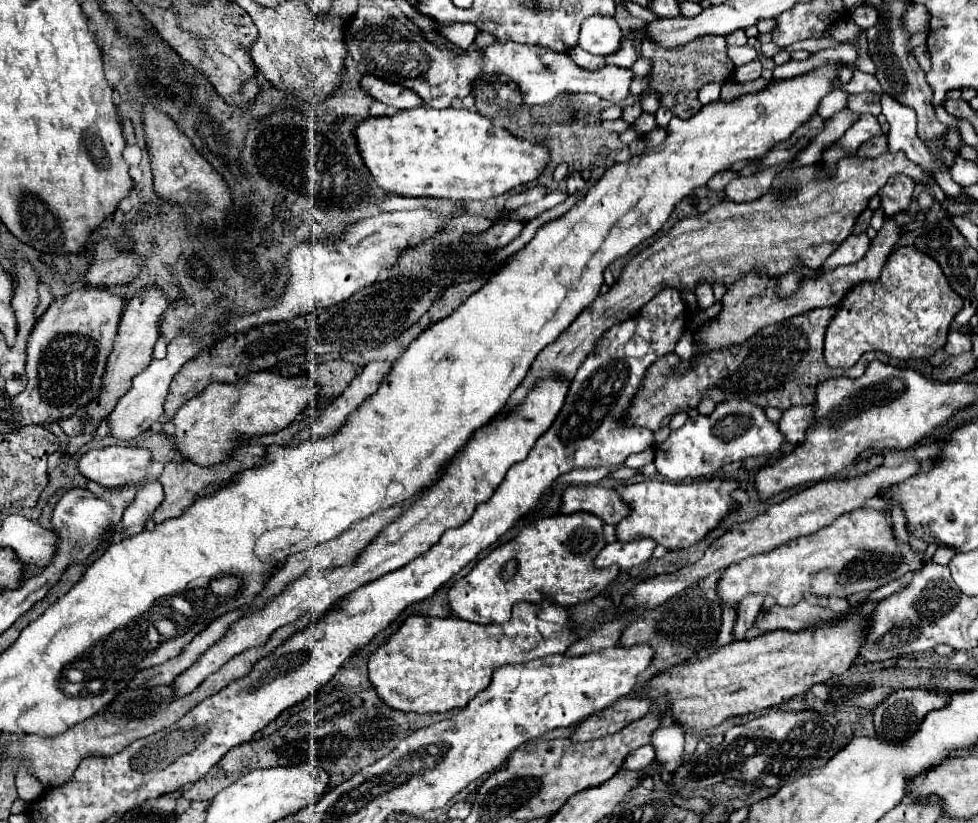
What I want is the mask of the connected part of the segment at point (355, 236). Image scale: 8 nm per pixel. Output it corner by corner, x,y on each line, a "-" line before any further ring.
428,209
416,211
396,211
396,213
380,213
376,217
362,219
354,223
354,227
344,233
342,243
328,249
320,243
302,243
300,247
292,249
288,267
290,267
290,281
282,295
282,301
272,309
262,309
250,315
234,317
226,325
226,333
246,333
252,327
272,323
272,321
288,321
298,315
304,315
316,307
330,307
348,297
352,297
358,289
374,283
378,275
396,263
396,257
408,245
416,245
426,237
438,233
444,227
444,217

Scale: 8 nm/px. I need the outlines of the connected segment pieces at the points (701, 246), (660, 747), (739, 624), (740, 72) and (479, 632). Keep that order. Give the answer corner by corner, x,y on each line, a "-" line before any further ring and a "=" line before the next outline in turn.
882,153
874,159
870,159
870,157
844,157
844,159
840,159
838,171
832,177
826,177
826,169
822,167
822,163
816,163
812,167
796,167
796,169
786,167
782,173
776,175
776,179
772,183
772,189
756,201
734,203
730,199
724,199
718,205
710,207
702,215
684,217
668,233
664,233
652,247
640,251
624,267
624,271
618,277
618,283
606,295
596,297
594,303
590,307
586,307
576,317
576,321
554,343
550,343
546,349
540,351
540,355
536,357
536,361
534,361
532,369
528,371
526,379
512,393
506,407
520,405
524,401
524,397
528,395
528,391
534,387
538,377
556,377
558,375
558,377
564,377
564,379
572,381
578,367
584,363
588,353
594,349
594,345
602,337
602,333
606,329
610,329
612,325
634,317
642,309
642,303
648,303
648,299
652,299
658,291
662,291
666,287
674,287
678,291
694,291
696,285
702,283
702,281
722,283
722,285
730,287
732,283
736,283
738,279
742,279
750,271
758,271
766,277
774,277
774,275
780,275
788,269
794,269
794,271
800,273
800,265
806,265
810,269
820,269
822,263
826,261
826,257
830,253
834,253
836,247
852,233
852,227
854,227
856,219
860,217
860,213
868,207
868,201
886,185
890,175
896,175
896,173
908,175
914,181
926,185
928,193
934,199
938,199
938,201
946,199
944,191
938,185
934,185
934,179
932,179
930,171
922,171
922,167
910,163
910,159
906,159
906,155
902,155
902,153
=
680,725
658,727
650,741
656,749
656,761
662,761
664,771
676,771
684,761
684,731
=
748,595
748,599
744,599
742,605
738,605
738,619
734,625
734,637
736,639
746,637
748,629
756,621
756,615
762,609
762,601
764,601
764,595
=
750,61
750,63
742,65
742,67
736,67
734,81
738,81
738,83
754,81
754,79
760,77
760,73
762,73
762,63
760,61
=
516,603
512,619
503,625
410,615
390,641
370,655
368,671
378,697
388,707
420,715
446,713
466,707
478,691
490,685
494,671
502,665
564,653
576,639
568,609
556,603

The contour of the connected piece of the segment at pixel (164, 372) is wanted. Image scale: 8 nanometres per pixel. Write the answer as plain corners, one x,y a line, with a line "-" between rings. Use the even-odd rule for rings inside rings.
176,337
170,345
168,345
168,355
160,361
152,359
152,363
148,365
146,371
142,371
140,375
134,377
132,381
132,389
118,401
118,405
114,407
112,415
108,415
108,425
110,425
110,435
116,437
116,439
122,439
122,441
128,441
128,439
134,439
138,437
140,433
148,431
152,427
152,423
156,423
162,415
162,407
164,407
164,399
168,395
168,387
170,387
170,381
172,377
180,371
180,367
194,359
204,347
210,347
216,339
204,339
200,343
194,343
190,337

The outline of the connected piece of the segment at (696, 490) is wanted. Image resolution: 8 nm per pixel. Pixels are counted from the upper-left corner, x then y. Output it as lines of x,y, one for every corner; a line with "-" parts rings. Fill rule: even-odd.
704,479
692,483
642,481
622,487
622,499
632,507
630,515
618,523
618,541
636,541
652,537
666,549
686,549
702,541
714,531
736,503
732,491
738,489
736,479

